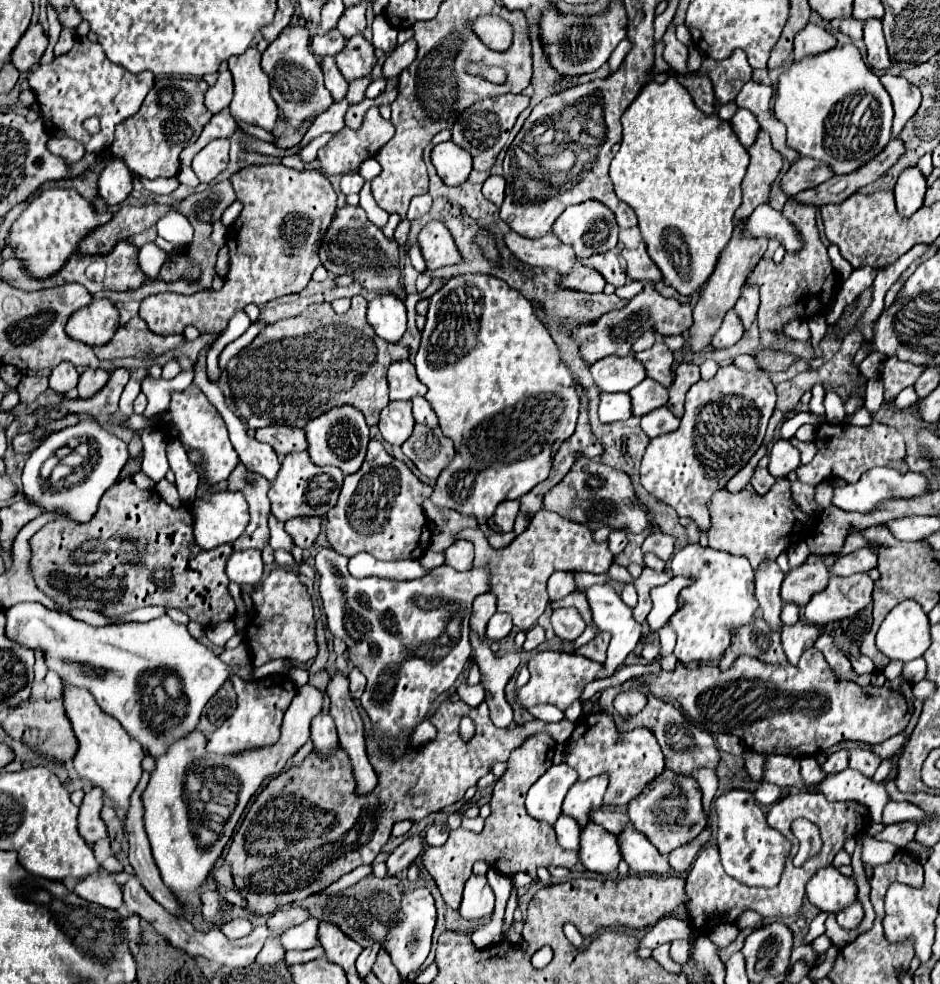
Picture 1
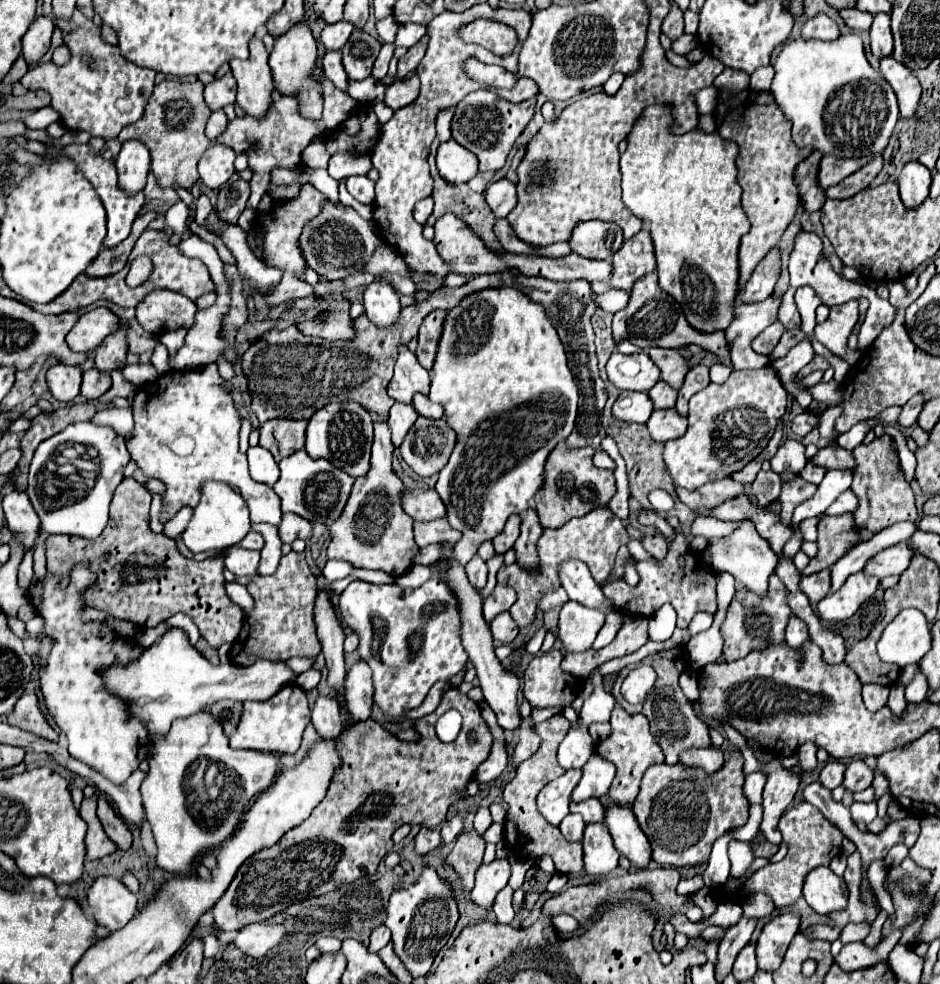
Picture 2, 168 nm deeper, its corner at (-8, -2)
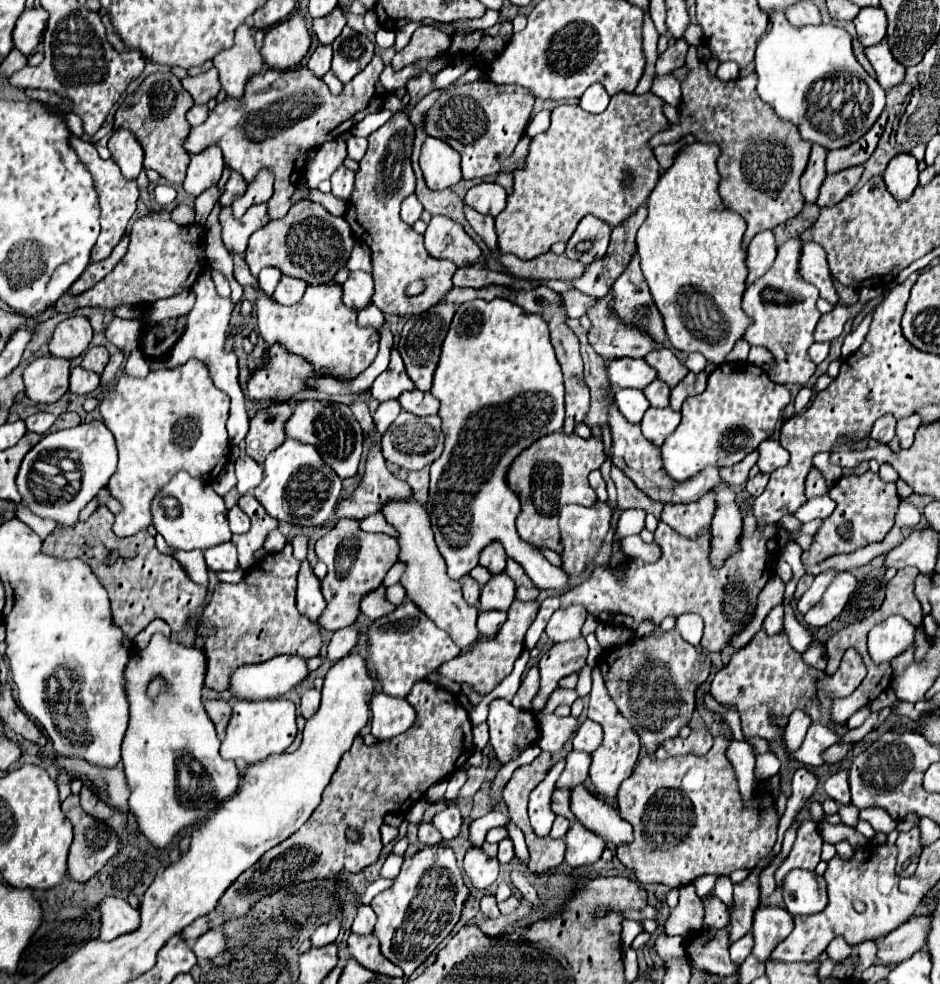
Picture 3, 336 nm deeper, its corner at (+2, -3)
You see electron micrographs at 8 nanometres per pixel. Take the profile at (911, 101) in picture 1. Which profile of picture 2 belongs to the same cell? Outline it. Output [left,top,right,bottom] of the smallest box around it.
[880,57,922,119]

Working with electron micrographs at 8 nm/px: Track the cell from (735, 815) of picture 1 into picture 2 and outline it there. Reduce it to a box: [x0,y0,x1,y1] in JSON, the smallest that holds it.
[728,841,754,879]

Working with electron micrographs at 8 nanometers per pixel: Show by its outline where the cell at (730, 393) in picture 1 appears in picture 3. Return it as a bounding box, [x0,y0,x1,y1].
[662,362,790,482]

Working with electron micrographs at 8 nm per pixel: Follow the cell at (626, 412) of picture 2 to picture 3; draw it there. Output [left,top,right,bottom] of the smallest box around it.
[614,388,648,424]

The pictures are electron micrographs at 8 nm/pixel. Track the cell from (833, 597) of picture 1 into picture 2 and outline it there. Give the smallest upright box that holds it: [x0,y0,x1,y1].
[818,573,878,621]

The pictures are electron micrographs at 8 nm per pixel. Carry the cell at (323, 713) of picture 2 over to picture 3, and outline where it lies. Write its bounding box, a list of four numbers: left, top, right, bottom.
[302,690,320,720]

